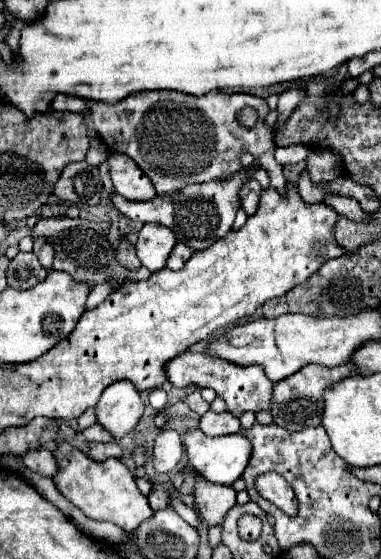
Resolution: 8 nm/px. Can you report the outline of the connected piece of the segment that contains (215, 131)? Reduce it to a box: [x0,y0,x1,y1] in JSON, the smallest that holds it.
[90,90,284,194]

